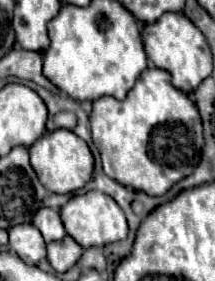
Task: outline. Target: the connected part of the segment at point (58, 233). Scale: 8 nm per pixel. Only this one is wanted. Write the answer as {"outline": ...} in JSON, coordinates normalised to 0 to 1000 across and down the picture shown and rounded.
{"outline":[[[228,737],[181,744],[181,758],[163,758],[163,772],[153,772],[153,801],[191,822],[209,865],[274,858],[302,843],[302,808],[284,794],[274,751],[256,751],[256,744],[228,744]]]}

